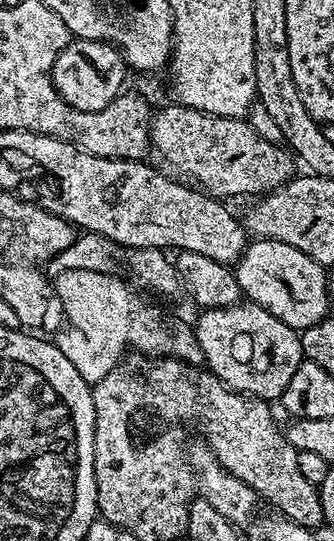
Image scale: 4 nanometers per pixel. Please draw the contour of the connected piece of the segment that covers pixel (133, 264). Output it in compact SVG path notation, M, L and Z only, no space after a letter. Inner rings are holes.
M84 232L77 235L76 241L62 254L58 254L49 260L46 265L46 272L49 277L55 278L66 270L98 270L99 272L112 272L115 269L116 259L124 255L124 264L149 288L152 292L157 292L160 296L181 295L182 285L180 276L176 272L175 263L170 259L169 253L162 248L125 248L114 243L110 238L99 236L93 232Z

